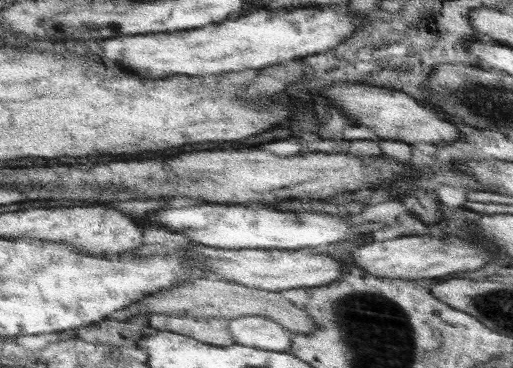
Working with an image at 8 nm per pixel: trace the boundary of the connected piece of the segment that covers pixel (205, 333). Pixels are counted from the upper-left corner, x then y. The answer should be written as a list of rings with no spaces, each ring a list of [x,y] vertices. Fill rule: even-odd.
[[[150,314],[150,325],[160,332],[180,333],[217,346],[234,345],[233,333],[226,318],[197,318],[176,314]]]

